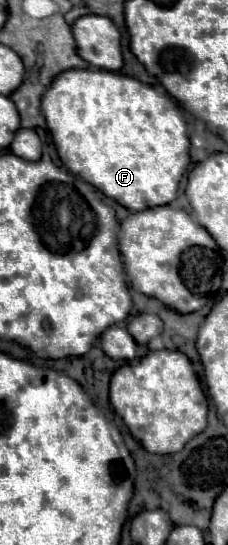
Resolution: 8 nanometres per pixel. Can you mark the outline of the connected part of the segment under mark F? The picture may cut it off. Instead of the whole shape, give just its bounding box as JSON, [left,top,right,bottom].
[42,69,190,211]

